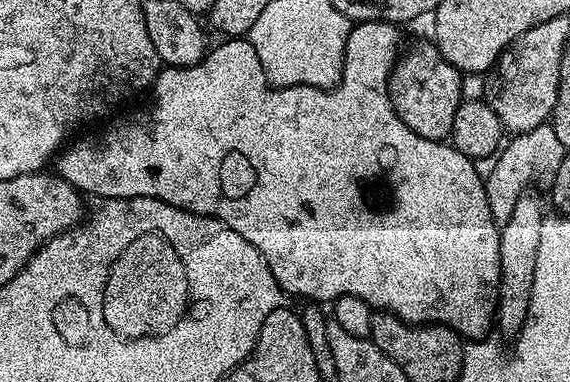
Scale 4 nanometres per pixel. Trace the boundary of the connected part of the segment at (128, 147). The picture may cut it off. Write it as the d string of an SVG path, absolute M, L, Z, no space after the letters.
M376 20L376 22L363 22L363 23L361 23L361 24L360 24L360 26L359 26L359 23L358 23L358 24L355 24L355 25L352 25L352 28L351 28L351 34L350 34L350 35L349 35L349 36L348 36L348 37L347 37L347 51L346 51L346 52L345 52L345 60L344 60L344 61L343 61L343 79L342 79L342 80L341 80L341 81L339 81L339 82L338 82L338 84L336 84L336 86L332 86L332 87L331 87L331 89L330 89L330 90L322 90L322 89L321 89L321 88L317 88L317 87L316 87L316 86L281 86L281 87L278 87L278 86L273 86L273 85L270 85L270 84L269 84L269 83L268 83L268 81L267 81L267 77L266 77L266 76L265 76L265 72L264 72L264 71L263 71L263 70L260 70L260 68L259 68L259 61L258 61L258 60L257 60L257 52L256 52L256 51L255 51L255 49L254 49L254 48L253 48L253 44L252 44L252 43L251 43L251 41L249 41L249 40L248 40L248 39L247 39L247 38L246 38L246 37L243 37L243 36L235 36L235 37L232 37L232 38L231 38L231 39L230 39L230 40L223 40L223 43L221 43L221 44L220 44L220 46L219 46L219 47L217 47L217 48L216 48L216 50L215 50L215 47L214 47L214 48L211 48L211 49L208 49L208 51L207 51L207 53L206 53L206 54L204 54L204 56L203 56L203 58L202 58L202 59L201 59L201 61L199 61L199 62L198 62L198 63L197 63L197 64L193 64L193 65L192 65L192 66L168 66L168 67L166 67L166 68L163 68L163 69L160 69L160 72L159 72L159 75L157 75L157 76L156 76L156 77L155 77L155 85L154 85L154 86L152 86L152 87L150 87L150 90L149 90L149 95L150 95L150 94L151 94L151 103L149 103L149 104L148 104L148 106L147 106L147 110L143 110L143 111L141 111L141 112L140 112L140 114L135 114L135 115L133 115L133 116L132 116L132 118L123 118L123 119L121 119L121 120L120 120L120 122L119 122L119 123L117 123L117 124L116 124L116 126L111 126L111 127L109 127L109 128L108 128L108 130L107 130L107 131L105 131L105 132L104 132L104 134L99 134L99 135L97 135L97 136L96 136L96 138L79 138L79 137L76 137L76 138L75 138L75 139L74 139L74 141L75 141L75 140L76 140L76 142L75 142L75 143L73 143L73 142L74 142L74 141L72 141L72 142L71 142L71 143L70 143L70 144L67 144L67 145L64 145L64 146L63 146L63 147L62 147L62 149L60 149L60 150L59 150L59 151L58 151L58 154L57 154L57 157L56 157L56 158L55 158L55 159L54 159L54 162L53 162L53 170L54 170L54 173L56 173L56 174L58 174L58 175L59 175L59 177L60 177L60 178L64 178L64 180L66 180L66 181L67 181L67 182L68 182L68 184L70 184L70 185L71 185L71 186L73 186L73 187L75 187L75 189L76 189L76 190L78 190L78 191L80 191L80 192L82 192L82 193L83 193L83 194L84 194L84 195L87 195L87 194L96 194L96 196L97 196L97 197L96 197L96 199L99 199L99 200L102 200L102 199L105 199L105 198L156 198L156 199L157 199L157 200L161 200L161 201L162 201L162 202L164 202L164 203L165 203L165 204L173 204L173 205L174 205L174 206L176 206L176 207L177 207L177 208L181 208L181 209L182 209L182 210L188 210L188 211L189 211L189 212L193 212L193 213L194 213L194 214L209 214L209 215L211 215L211 217L212 217L212 218L219 218L219 219L221 219L221 220L222 220L222 222L224 222L224 224L225 224L225 225L227 225L227 226L228 226L228 227L229 227L229 228L233 228L233 232L237 232L237 233L238 233L238 234L239 234L239 235L240 235L240 236L242 236L242 238L244 238L244 239L245 239L245 240L249 240L249 244L253 244L253 248L257 248L257 252L261 252L261 256L262 256L262 257L263 257L263 258L264 258L264 259L265 259L265 261L266 261L266 262L267 262L267 266L268 266L268 268L270 268L270 269L271 269L271 271L272 271L272 272L273 272L273 276L274 276L274 277L275 277L275 279L276 279L276 280L277 280L277 284L278 284L278 285L279 285L279 287L281 287L281 288L282 288L282 289L283 289L283 291L284 291L284 292L286 292L286 293L287 293L287 294L288 294L288 295L291 295L291 294L300 294L300 296L301 296L301 297L303 297L303 298L307 298L307 299L303 299L303 300L310 300L310 301L311 301L311 302L312 302L312 303L315 303L315 304L324 304L324 303L323 303L323 302L327 302L327 304L331 304L331 303L334 303L334 301L335 301L335 299L337 299L337 298L340 298L340 297L341 297L341 296L357 296L357 297L358 297L358 298L360 298L360 299L361 299L361 300L365 300L365 304L369 304L369 305L370 305L370 306L371 306L371 308L372 308L372 310L374 310L374 311L376 311L376 312L386 312L386 313L389 313L389 314L396 314L396 316L397 316L397 317L398 317L398 318L400 318L400 319L401 319L401 320L405 320L405 321L406 321L406 322L410 322L410 323L412 323L412 324L438 324L438 325L441 325L441 326L447 326L447 327L448 327L448 328L449 328L449 329L451 329L451 330L456 330L456 332L457 332L457 333L459 333L459 335L461 335L461 336L462 336L462 337L463 337L463 338L464 338L464 339L467 339L467 340L483 340L483 339L486 339L486 338L487 338L487 337L488 337L488 335L490 335L490 334L487 334L487 333L489 333L489 332L490 332L490 330L491 330L491 321L493 321L493 320L494 320L494 318L495 318L495 321L496 321L496 318L497 318L497 311L498 311L498 308L499 308L499 263L500 263L500 259L499 259L499 256L498 256L498 253L497 253L497 249L498 249L498 247L499 247L499 232L500 232L500 227L499 227L499 226L498 226L498 225L496 225L496 224L495 224L495 222L494 222L494 220L493 220L493 219L492 219L492 218L491 218L491 212L490 212L490 204L489 204L489 200L488 200L488 199L487 199L487 188L486 188L486 185L485 185L485 182L484 182L484 179L483 179L483 178L482 178L482 177L481 177L481 176L480 176L480 179L479 179L479 174L478 174L478 172L477 172L477 171L475 171L475 170L471 170L471 166L472 166L472 163L471 163L471 162L470 162L470 161L467 161L467 160L465 160L465 159L464 159L464 156L463 156L463 154L462 154L462 152L461 152L461 151L459 151L459 150L457 150L457 149L455 149L455 147L454 147L454 146L452 146L452 145L450 145L450 144L448 144L448 143L447 143L447 142L446 142L446 141L443 141L443 140L436 140L436 139L434 139L434 138L426 138L426 137L425 137L425 136L417 136L417 132L413 132L413 128L409 128L409 124L405 124L405 120L401 120L401 116L397 116L397 112L396 112L396 111L395 111L395 109L394 109L394 108L393 108L393 104L392 104L392 103L391 103L391 96L390 96L390 94L388 94L388 93L387 93L387 81L389 81L389 79L391 79L391 70L392 70L392 68L394 68L394 66L395 66L395 64L396 64L396 61L397 61L397 55L398 55L398 54L399 54L399 53L400 53L400 50L401 50L401 46L398 46L398 42L399 42L399 30L400 30L400 27L399 27L399 26L398 26L398 25L395 25L395 24L392 24L392 23L390 23L390 22L385 22L385 21L382 21L382 20Z

